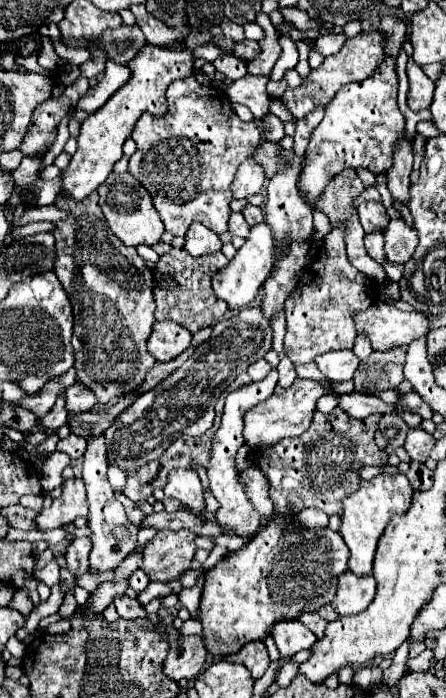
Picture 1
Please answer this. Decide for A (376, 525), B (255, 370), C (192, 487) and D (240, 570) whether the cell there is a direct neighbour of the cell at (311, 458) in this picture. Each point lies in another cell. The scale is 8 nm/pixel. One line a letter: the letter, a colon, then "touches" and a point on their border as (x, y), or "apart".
A: touches (348, 496)
B: apart
C: apart
D: touches (285, 511)

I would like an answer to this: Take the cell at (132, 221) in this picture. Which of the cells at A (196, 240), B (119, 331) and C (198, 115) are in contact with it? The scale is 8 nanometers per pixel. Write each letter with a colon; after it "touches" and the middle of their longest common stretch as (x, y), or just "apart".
A: apart
B: touches (108, 224)
C: touches (151, 196)

